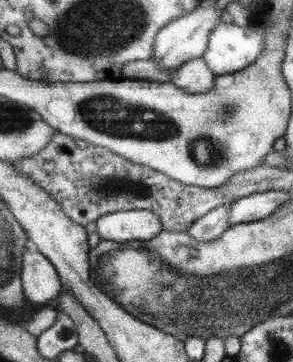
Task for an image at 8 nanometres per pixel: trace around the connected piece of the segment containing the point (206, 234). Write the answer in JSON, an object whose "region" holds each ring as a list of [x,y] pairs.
{"region":[[[232,203],[218,205],[200,219],[194,221],[187,232],[195,241],[218,240],[224,231],[230,227],[230,208],[232,208]]]}

